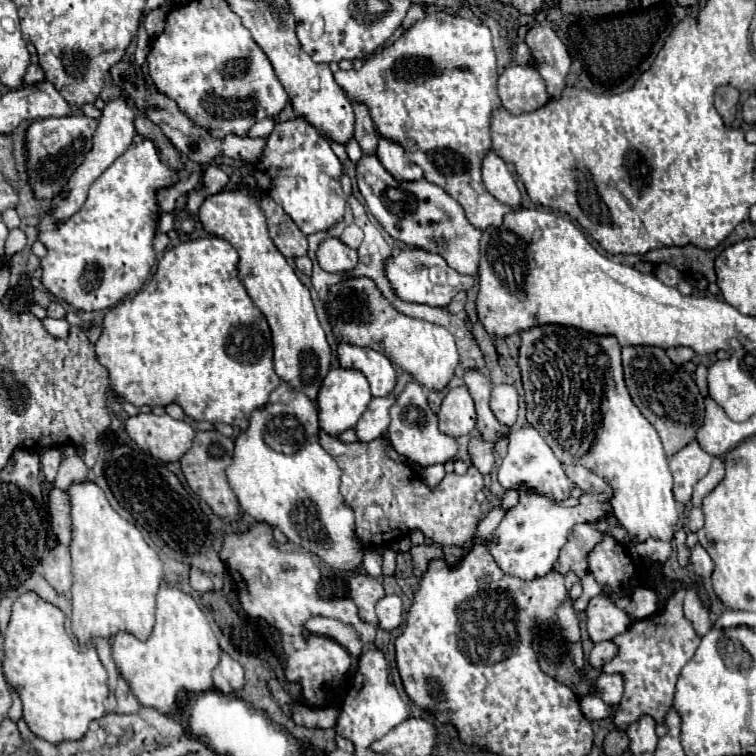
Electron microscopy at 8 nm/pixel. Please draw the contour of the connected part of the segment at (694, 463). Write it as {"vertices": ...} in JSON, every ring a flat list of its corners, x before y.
{"vertices":[[690,442,678,454,670,458,670,470,674,476,674,496,678,502,688,504,694,484,706,476,712,464,712,456,698,444]]}

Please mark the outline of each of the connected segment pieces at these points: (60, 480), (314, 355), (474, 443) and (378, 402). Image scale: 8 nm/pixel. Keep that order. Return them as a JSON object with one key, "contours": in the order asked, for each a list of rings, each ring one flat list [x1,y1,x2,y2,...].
{"contours":[[[72,446,60,448,62,452,62,464,58,468,58,476,54,480,54,488,66,490,72,482,82,482,88,476,86,464,76,456,76,450]],[[248,174,242,180,240,190,218,192,214,196,208,196,204,204,200,206,198,218,208,232,224,238,238,250,240,280,246,286,254,304,266,316,272,330,276,374,290,388,306,394,312,402,316,402,322,380,326,378,332,364,332,350,318,322,318,316,310,298,310,290,298,280,294,268,288,264,288,260,278,252,278,248,270,240,266,218,258,206,258,196,248,196,246,186,252,186,254,190,258,190,252,174]],[[474,436,468,442,468,454,472,460,472,466,478,468,480,474,490,474,496,462,494,456,494,444,490,444,488,440,482,440,482,436]],[[382,396,382,398,372,398,366,412,356,424,356,434,360,442,372,442,386,434,388,424,390,424,390,406,394,404,394,396]]]}

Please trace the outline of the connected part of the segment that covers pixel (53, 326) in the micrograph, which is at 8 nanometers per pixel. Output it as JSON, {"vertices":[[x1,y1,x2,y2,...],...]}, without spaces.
{"vertices":[[46,316,46,318,42,320,42,324,44,324,44,328,46,328,52,336,56,336,56,338,66,338,66,336,68,336,70,324,68,324,64,318,50,318,50,316]]}

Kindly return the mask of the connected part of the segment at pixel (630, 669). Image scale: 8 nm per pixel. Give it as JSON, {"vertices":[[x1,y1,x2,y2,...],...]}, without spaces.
{"vertices":[[676,590,668,598,668,604,662,608,662,612,658,612,654,618,648,618,648,620,636,620,624,634,614,638,620,650,614,660,602,666,602,672,624,674,624,684,626,684,624,696,614,714,614,724,620,730,630,726,630,708,654,708,650,714,658,722,656,732,658,734,668,732,666,726,662,726,662,720,666,714,664,708,672,706,678,676,700,644,700,638,696,636,692,624,684,618,682,600,684,600,684,590]]}

